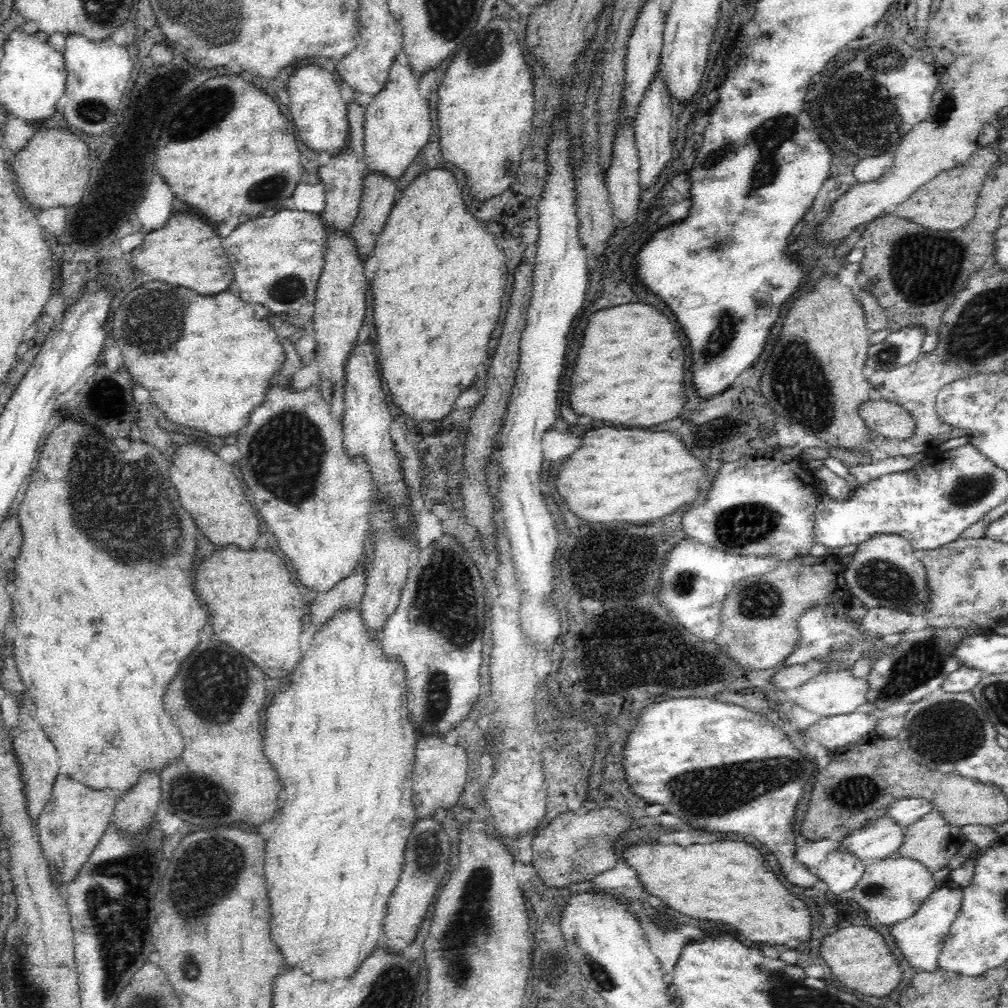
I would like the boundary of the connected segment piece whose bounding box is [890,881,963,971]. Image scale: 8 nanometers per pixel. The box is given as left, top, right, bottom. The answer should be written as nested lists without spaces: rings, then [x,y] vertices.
[[[948,881],[938,884],[937,887],[921,902],[920,908],[908,918],[896,922],[890,927],[896,947],[908,964],[917,971],[931,971],[938,967],[938,958],[952,924],[958,918],[962,908],[963,888],[956,887]]]

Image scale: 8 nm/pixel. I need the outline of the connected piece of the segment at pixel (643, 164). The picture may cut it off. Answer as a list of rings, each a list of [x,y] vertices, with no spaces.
[[[659,70],[656,72],[654,82],[650,84],[650,88],[640,104],[638,110],[638,118],[634,122],[635,143],[638,148],[638,181],[640,181],[640,190],[648,192],[650,188],[654,188],[661,177],[670,168],[669,160],[673,157],[672,140],[670,139],[670,131],[672,130],[672,122],[674,122],[674,109],[671,107],[672,102],[667,96],[665,84],[661,80]]]

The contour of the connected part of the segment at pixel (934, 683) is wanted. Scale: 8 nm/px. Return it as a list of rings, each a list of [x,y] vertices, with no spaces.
[[[926,625],[922,630],[909,630],[900,633],[900,640],[892,647],[890,654],[882,655],[872,665],[868,676],[870,690],[867,698],[869,705],[884,711],[893,704],[914,703],[939,690],[948,676],[963,667],[957,654],[962,640],[972,639],[989,632],[967,630],[966,627]]]

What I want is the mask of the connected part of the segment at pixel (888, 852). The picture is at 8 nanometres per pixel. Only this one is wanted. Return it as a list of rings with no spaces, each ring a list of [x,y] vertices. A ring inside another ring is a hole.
[[[886,815],[854,830],[838,842],[836,849],[848,849],[862,860],[886,858],[897,853],[904,844],[907,826]]]

